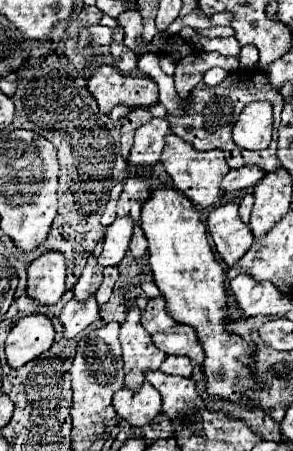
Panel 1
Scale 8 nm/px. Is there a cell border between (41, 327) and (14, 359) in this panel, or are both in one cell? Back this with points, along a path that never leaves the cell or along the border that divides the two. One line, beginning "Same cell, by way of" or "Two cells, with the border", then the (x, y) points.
Same cell, by way of (37, 330)

